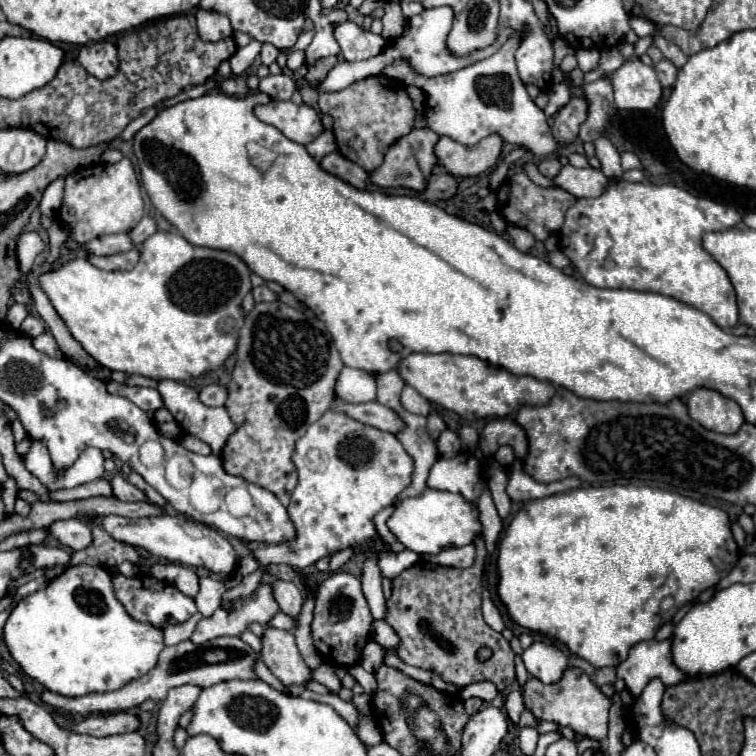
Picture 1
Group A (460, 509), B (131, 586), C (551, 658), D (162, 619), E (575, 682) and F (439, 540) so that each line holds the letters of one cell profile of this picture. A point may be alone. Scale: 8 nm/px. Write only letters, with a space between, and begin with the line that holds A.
A F
B D
C
E

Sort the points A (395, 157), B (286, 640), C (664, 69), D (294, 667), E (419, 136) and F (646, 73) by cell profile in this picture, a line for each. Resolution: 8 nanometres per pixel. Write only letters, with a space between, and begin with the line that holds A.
A E
B D
C
F

